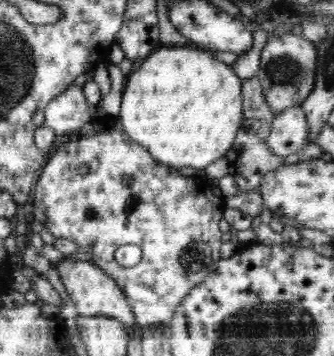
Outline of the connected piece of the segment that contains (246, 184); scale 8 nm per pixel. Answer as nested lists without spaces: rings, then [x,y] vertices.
[[[257,76],[242,80],[242,98],[244,118],[242,127],[237,132],[233,147],[226,153],[225,158],[229,162],[228,174],[234,179],[241,191],[259,189],[263,177],[269,171],[274,171],[284,165],[284,158],[273,155],[266,144],[266,135],[271,129],[273,112],[265,101],[263,88]]]

